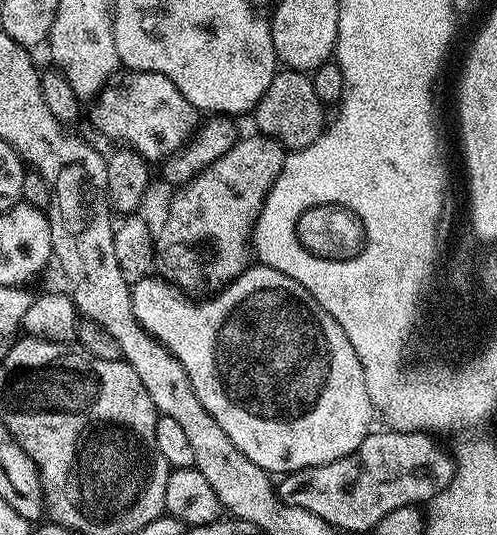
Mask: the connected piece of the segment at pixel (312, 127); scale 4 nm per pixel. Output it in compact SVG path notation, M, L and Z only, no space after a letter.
M279 70L272 77L272 85L264 89L264 97L254 106L252 118L261 134L274 139L290 151L299 151L301 147L312 145L322 136L328 126L326 117L327 104L316 97L312 89L310 75L305 71Z

